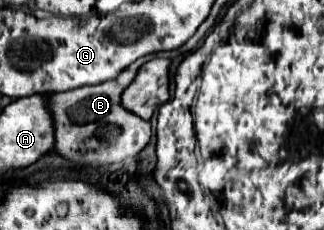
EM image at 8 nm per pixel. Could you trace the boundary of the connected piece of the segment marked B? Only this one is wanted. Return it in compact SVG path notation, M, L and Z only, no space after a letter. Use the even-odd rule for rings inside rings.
M139 59L127 67L117 79L109 83L89 85L89 87L77 87L73 91L57 93L51 99L51 111L55 117L55 151L67 157L75 163L121 163L125 159L137 157L151 139L151 123L133 115L131 111L125 111L121 107L121 91L129 87L133 77L137 75L141 63ZM119 131L117 137L111 133Z

